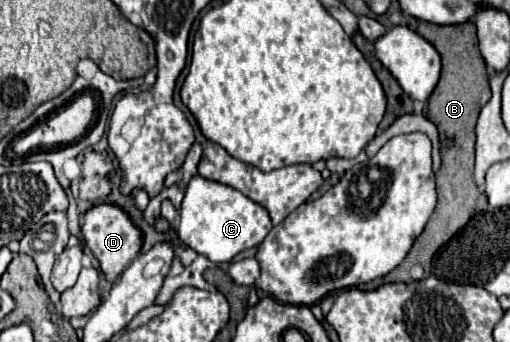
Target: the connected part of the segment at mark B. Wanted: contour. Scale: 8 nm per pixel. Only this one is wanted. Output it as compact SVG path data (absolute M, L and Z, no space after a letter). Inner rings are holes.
M467 20L463 24L451 24L451 26L419 22L417 32L437 48L443 60L441 80L435 86L425 108L427 118L433 120L441 132L443 166L437 174L437 208L435 214L431 214L431 222L427 222L427 230L423 230L423 234L415 240L411 254L407 254L407 258L395 270L391 270L391 274L359 285L360 290L371 290L371 288L375 290L387 282L411 282L411 268L415 264L421 264L427 272L431 268L433 254L439 250L439 246L445 244L449 238L453 238L469 222L471 216L487 208L485 194L479 192L477 184L473 182L475 122L481 106L485 106L491 98L487 66L479 54L475 24L473 20Z

